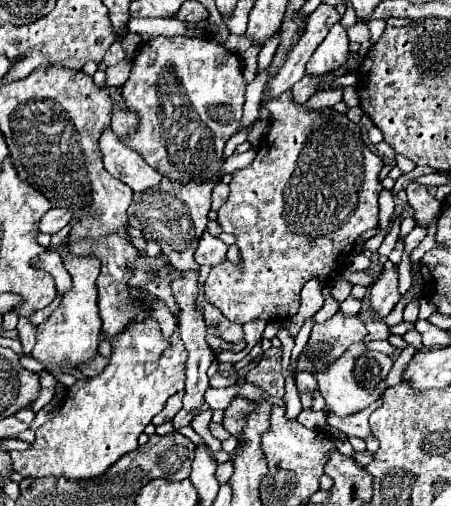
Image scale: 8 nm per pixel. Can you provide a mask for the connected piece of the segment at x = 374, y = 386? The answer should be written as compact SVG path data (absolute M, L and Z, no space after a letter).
M354 343L336 363L316 375L320 395L324 397L328 411L338 417L348 417L364 411L368 405L378 401L386 389L386 375L390 373L392 365L394 361L388 355L368 351L364 343Z

